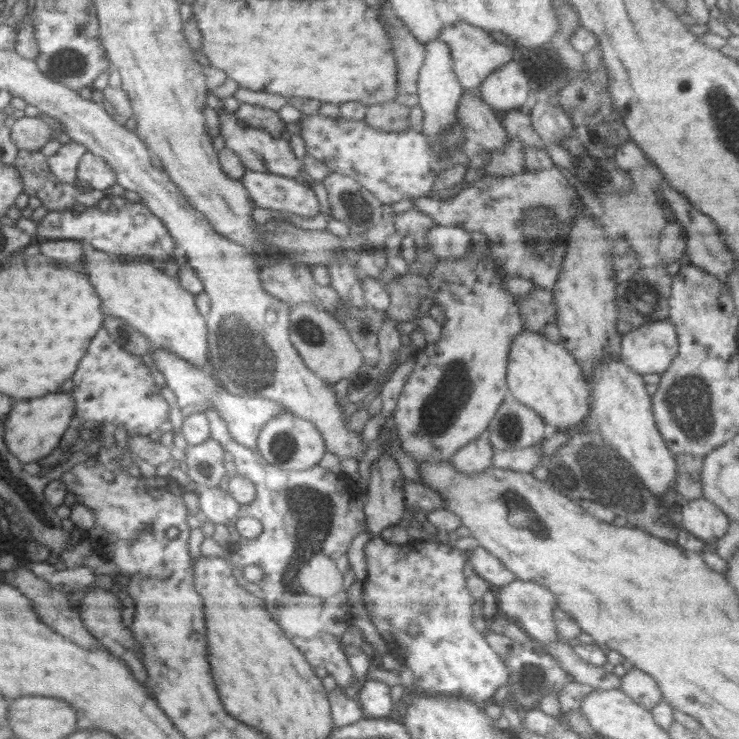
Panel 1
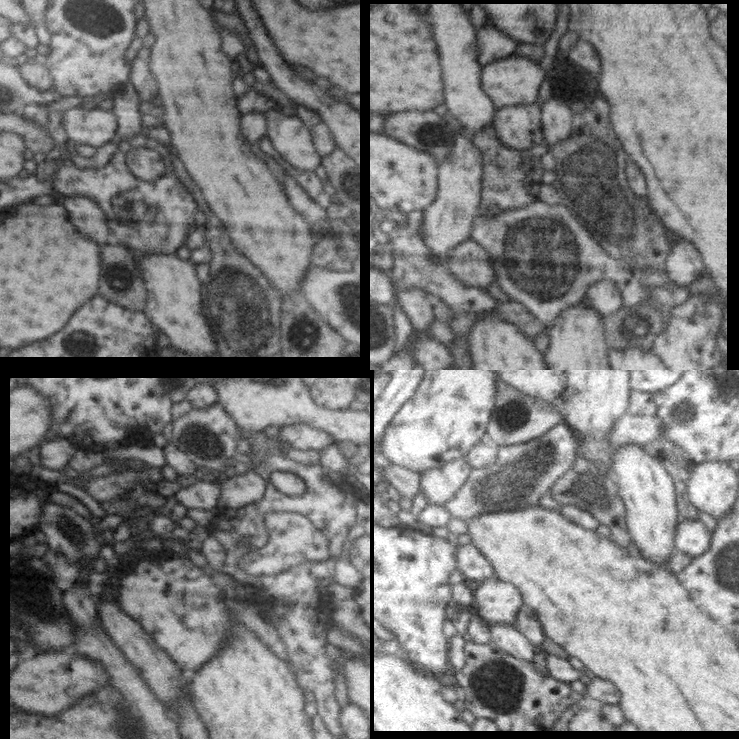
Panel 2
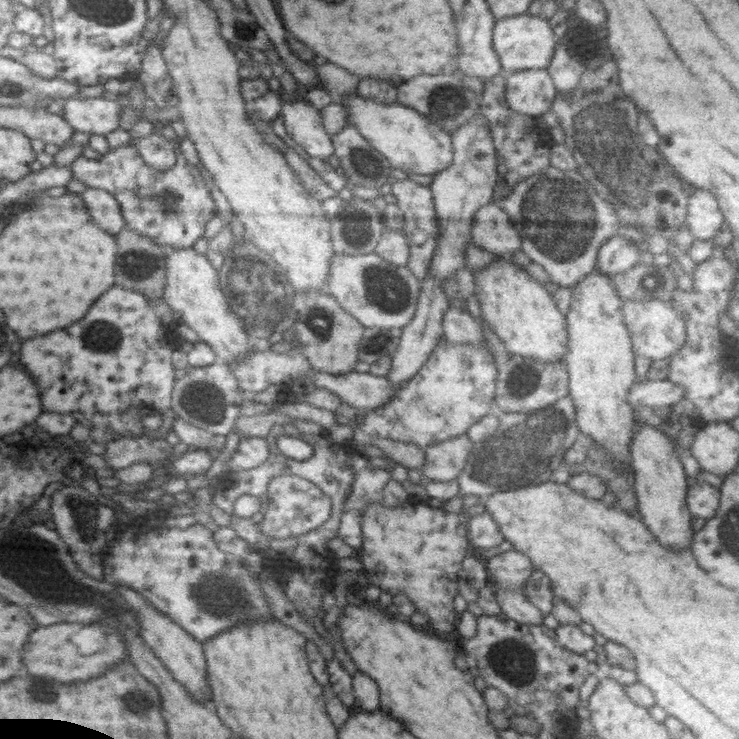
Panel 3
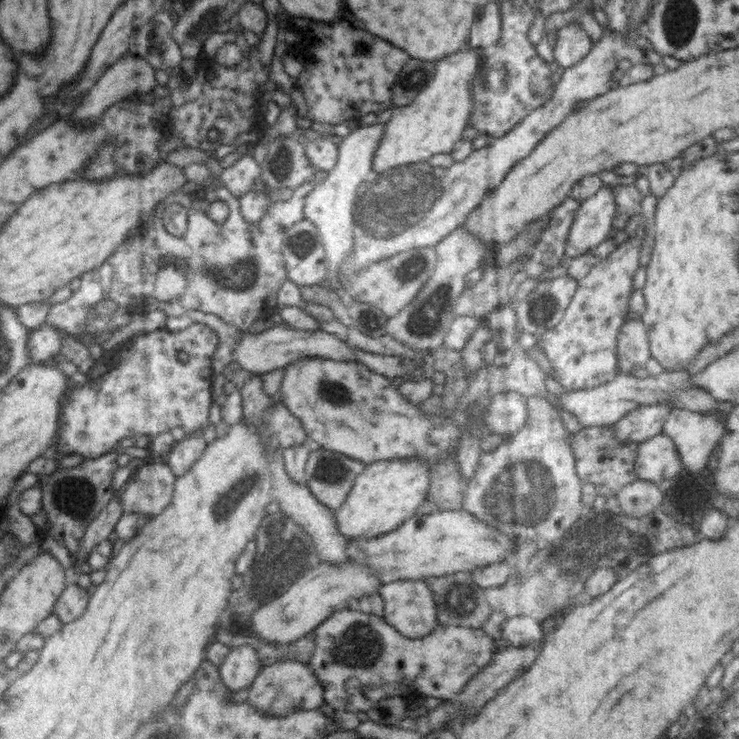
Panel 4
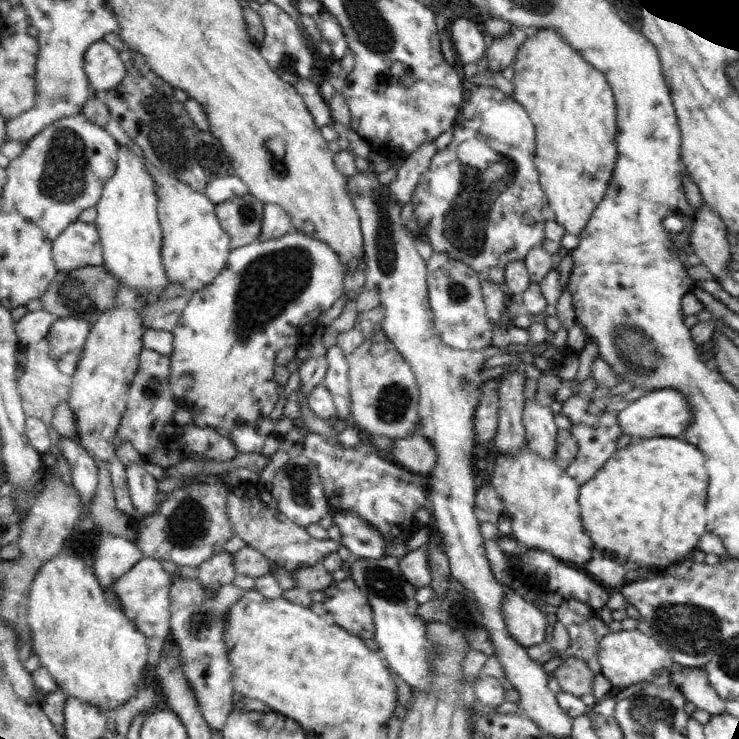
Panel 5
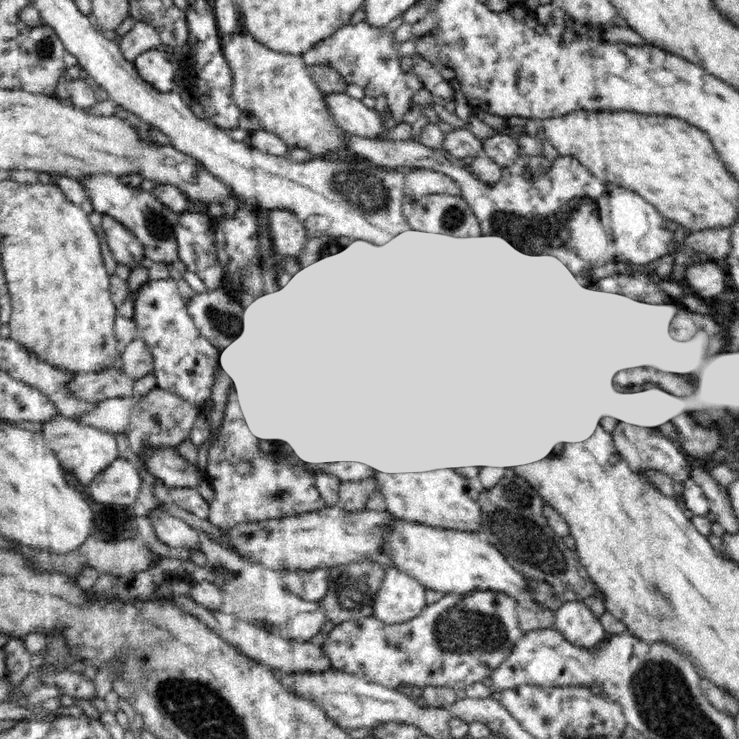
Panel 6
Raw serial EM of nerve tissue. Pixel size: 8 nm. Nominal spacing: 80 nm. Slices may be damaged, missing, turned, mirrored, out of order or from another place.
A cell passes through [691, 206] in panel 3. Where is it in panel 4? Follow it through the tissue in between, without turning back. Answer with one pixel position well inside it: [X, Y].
[522, 631]

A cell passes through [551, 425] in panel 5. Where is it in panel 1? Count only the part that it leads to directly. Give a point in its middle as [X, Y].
[245, 417]

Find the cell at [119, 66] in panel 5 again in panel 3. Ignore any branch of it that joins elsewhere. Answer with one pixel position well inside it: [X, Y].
[702, 499]

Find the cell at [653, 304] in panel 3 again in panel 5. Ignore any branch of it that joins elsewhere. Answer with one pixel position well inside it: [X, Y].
[77, 245]

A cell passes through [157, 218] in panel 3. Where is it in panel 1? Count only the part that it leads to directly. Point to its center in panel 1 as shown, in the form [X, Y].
[115, 225]

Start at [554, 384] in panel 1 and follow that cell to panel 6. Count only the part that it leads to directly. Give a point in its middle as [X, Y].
[422, 488]

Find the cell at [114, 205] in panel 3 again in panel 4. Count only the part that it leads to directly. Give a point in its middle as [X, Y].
[486, 33]

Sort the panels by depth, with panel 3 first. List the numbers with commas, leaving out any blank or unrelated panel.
3, 2, 4, 1, 6, 5

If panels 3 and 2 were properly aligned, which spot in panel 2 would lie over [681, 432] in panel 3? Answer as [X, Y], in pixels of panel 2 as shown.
[673, 465]

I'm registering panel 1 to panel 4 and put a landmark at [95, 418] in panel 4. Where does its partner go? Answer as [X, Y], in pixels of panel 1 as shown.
[453, 656]

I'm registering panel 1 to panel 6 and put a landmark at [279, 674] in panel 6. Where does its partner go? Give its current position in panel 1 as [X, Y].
[714, 220]

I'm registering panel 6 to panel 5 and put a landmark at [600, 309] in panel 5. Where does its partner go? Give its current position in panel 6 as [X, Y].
[473, 79]

